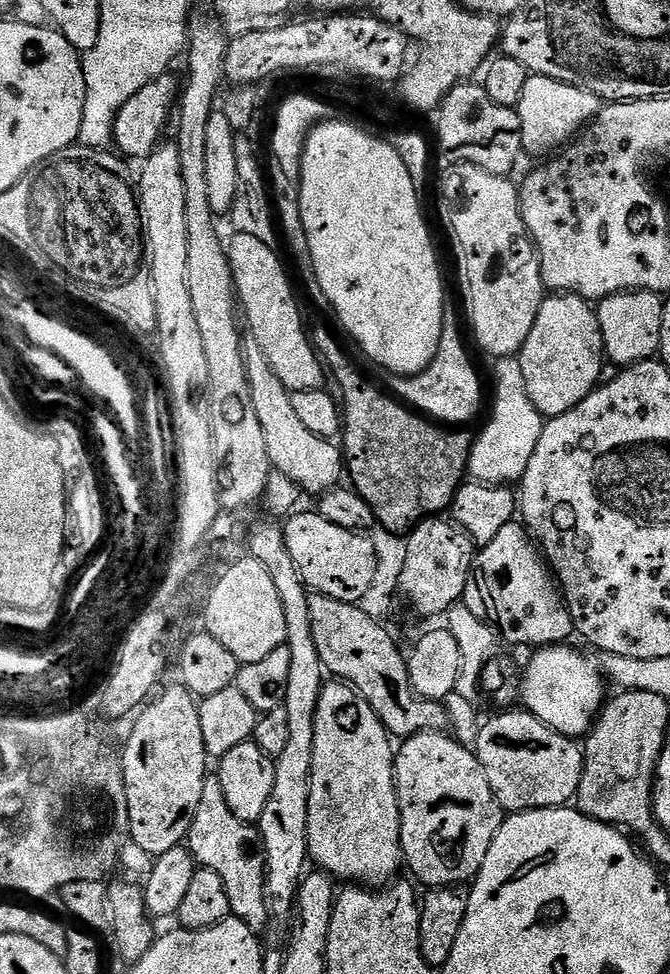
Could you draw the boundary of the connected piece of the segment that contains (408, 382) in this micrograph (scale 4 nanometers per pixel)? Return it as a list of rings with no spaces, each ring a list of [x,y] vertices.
[[[442,350],[424,372],[397,379],[395,383],[395,395],[403,403],[441,425],[464,426],[480,412],[480,376],[464,352]]]

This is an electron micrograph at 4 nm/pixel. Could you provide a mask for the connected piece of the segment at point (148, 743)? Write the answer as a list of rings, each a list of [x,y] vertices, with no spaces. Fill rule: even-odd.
[[[175,687],[166,689],[160,697],[157,695],[135,717],[136,725],[124,744],[122,755],[131,843],[153,858],[187,841],[194,814],[198,814],[202,786],[210,775],[210,757],[202,742],[197,701],[187,688]]]

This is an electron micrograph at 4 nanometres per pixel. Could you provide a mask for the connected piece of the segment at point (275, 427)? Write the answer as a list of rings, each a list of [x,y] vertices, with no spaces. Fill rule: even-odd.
[[[254,339],[244,340],[244,362],[246,378],[250,382],[250,398],[254,398],[254,411],[258,413],[258,422],[266,441],[266,454],[270,454],[273,469],[286,474],[290,482],[300,487],[301,493],[308,495],[309,492],[313,498],[332,491],[341,483],[346,472],[341,449],[333,441],[318,438],[302,426],[292,405],[292,393],[282,386],[282,382],[278,382],[278,376],[270,370],[266,356]]]

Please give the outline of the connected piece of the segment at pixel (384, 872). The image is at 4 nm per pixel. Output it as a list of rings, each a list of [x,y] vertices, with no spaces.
[[[343,682],[325,683],[318,700],[316,717],[314,718],[314,762],[312,763],[312,785],[310,786],[310,802],[308,803],[308,854],[311,863],[319,871],[327,874],[329,877],[335,878],[337,881],[348,880],[344,882],[351,882],[353,885],[363,886],[368,890],[379,890],[391,885],[397,879],[396,871],[402,868],[402,853],[400,850],[400,803],[396,797],[394,744],[392,748],[391,742],[393,743],[390,739],[390,734],[384,729],[384,724],[378,718],[378,714],[374,714],[372,707],[349,684]]]

